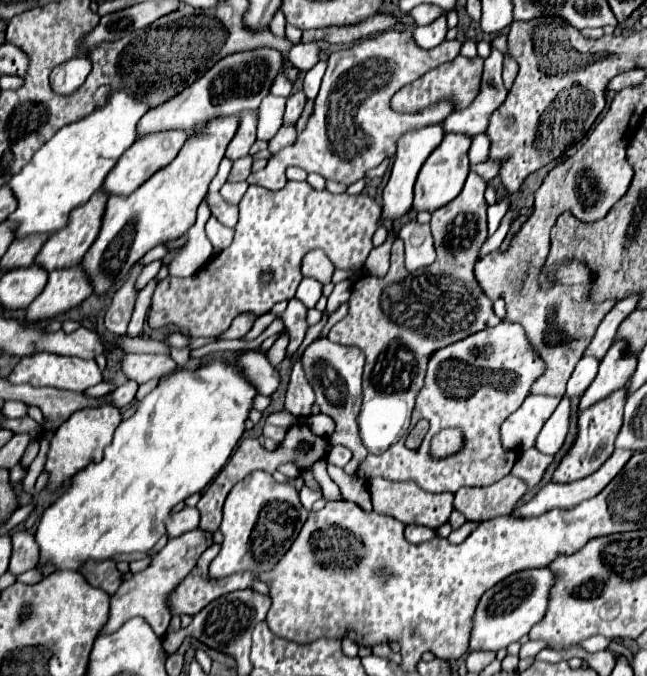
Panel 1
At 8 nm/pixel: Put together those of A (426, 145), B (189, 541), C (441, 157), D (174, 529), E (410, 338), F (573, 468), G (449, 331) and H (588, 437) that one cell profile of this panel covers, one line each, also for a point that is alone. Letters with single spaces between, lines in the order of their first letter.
A
B
C
D
E G
F H

